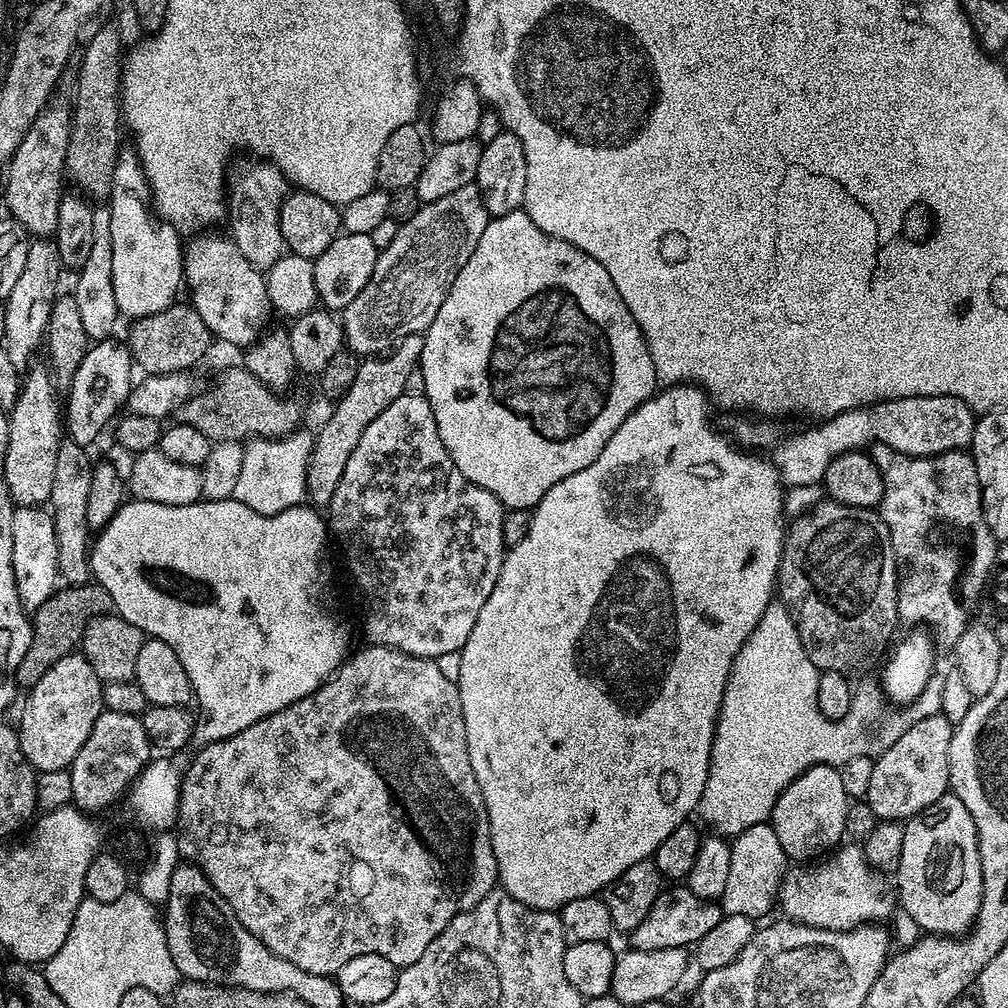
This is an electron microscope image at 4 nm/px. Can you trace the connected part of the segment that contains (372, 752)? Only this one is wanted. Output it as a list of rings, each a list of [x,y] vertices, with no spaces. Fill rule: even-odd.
[[[368,644],[364,646],[361,652],[355,652],[353,651],[344,663],[324,681],[321,688],[314,690],[314,694],[310,694],[306,698],[302,698],[250,726],[246,726],[246,730],[242,730],[230,738],[203,745],[197,751],[200,753],[192,761],[187,761],[184,769],[184,779],[180,781],[180,805],[176,810],[176,823],[174,825],[177,850],[180,851],[181,857],[187,863],[200,868],[205,878],[214,886],[214,890],[218,890],[220,897],[228,903],[229,908],[236,916],[236,921],[243,928],[250,930],[250,934],[254,934],[254,938],[258,938],[273,954],[286,958],[286,962],[294,962],[294,966],[306,970],[310,974],[329,978],[335,977],[350,959],[362,954],[381,955],[388,959],[392,965],[395,965],[397,969],[418,962],[418,958],[422,958],[422,954],[426,954],[426,946],[430,946],[430,942],[434,942],[434,938],[438,938],[438,934],[442,934],[442,930],[446,930],[446,926],[456,916],[457,912],[465,912],[474,906],[478,906],[478,902],[482,902],[482,898],[491,894],[498,884],[496,859],[494,858],[494,848],[490,842],[490,830],[488,829],[488,815],[484,809],[484,800],[480,796],[480,787],[474,778],[474,766],[470,766],[470,754],[466,746],[466,722],[462,718],[462,702],[460,701],[460,691],[456,688],[456,682],[450,681],[438,670],[435,659],[426,656],[411,656],[397,648],[387,648],[385,644]]]

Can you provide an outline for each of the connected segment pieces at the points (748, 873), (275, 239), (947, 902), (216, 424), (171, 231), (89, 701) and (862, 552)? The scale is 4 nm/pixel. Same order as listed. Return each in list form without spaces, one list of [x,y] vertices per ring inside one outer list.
[[[768,822],[750,826],[750,830],[742,830],[742,834],[731,841],[731,845],[730,874],[726,878],[726,890],[722,897],[723,915],[745,915],[752,921],[759,921],[759,916],[764,916],[771,908],[777,907],[780,883],[784,881],[790,859],[783,852],[782,845]]]
[[[256,162],[253,168],[233,167],[230,172],[230,183],[226,188],[226,220],[232,223],[230,238],[238,246],[242,258],[261,270],[270,269],[286,253],[282,230],[280,229],[280,204],[286,195],[285,178],[273,164],[267,162]]]
[[[946,794],[938,802],[926,806],[926,810],[922,810],[918,815],[912,817],[911,820],[904,824],[902,862],[900,863],[899,870],[894,874],[894,884],[898,889],[899,907],[904,908],[906,914],[910,914],[910,918],[914,918],[914,922],[918,922],[921,933],[959,938],[971,929],[972,924],[976,921],[976,915],[982,902],[982,862],[980,861],[980,851],[978,850],[978,834],[974,826],[974,818],[970,818],[970,810],[966,810],[966,806],[962,806],[962,802],[956,796]]]
[[[242,366],[226,369],[205,392],[199,392],[177,405],[174,416],[179,423],[202,430],[210,441],[244,442],[249,438],[279,438],[301,427],[299,402],[284,400],[288,398],[269,390],[258,377]]]
[[[124,150],[116,161],[110,193],[110,241],[113,246],[113,286],[121,317],[139,318],[166,310],[182,292],[184,248],[181,233],[150,210],[148,180],[135,151]]]
[[[82,654],[58,658],[38,682],[27,689],[24,709],[20,712],[18,735],[20,749],[37,773],[46,770],[71,769],[82,742],[90,738],[94,722],[105,711],[104,684]]]
[[[825,498],[787,525],[778,573],[778,596],[794,613],[802,646],[817,670],[852,678],[855,672],[874,667],[880,655],[889,651],[894,640],[892,635],[898,629],[896,568],[898,561],[892,550],[892,534],[879,511],[842,506]]]

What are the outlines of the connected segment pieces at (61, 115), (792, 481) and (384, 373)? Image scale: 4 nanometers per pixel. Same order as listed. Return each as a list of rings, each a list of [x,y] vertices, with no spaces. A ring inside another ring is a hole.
[[[56,103],[49,104],[40,112],[6,169],[4,202],[7,213],[22,225],[25,232],[36,238],[48,238],[55,233],[58,208],[64,195],[62,182],[66,174],[64,164],[69,146],[71,109]]]
[[[911,396],[910,398],[898,398],[897,400],[881,400],[871,406],[852,408],[848,412],[839,412],[837,416],[827,417],[823,422],[817,423],[820,424],[817,428],[808,428],[805,432],[798,432],[792,437],[789,435],[787,439],[771,453],[770,459],[772,463],[775,464],[777,472],[780,473],[783,483],[787,485],[789,489],[805,488],[811,484],[819,485],[821,481],[823,481],[824,475],[826,474],[826,466],[830,466],[830,462],[834,462],[834,458],[838,458],[847,452],[859,452],[861,450],[871,449],[875,444],[885,444],[907,456],[937,456],[943,452],[958,452],[967,449],[972,443],[972,435],[975,432],[977,419],[977,413],[969,404],[953,396]]]
[[[423,335],[407,336],[402,338],[395,348],[379,358],[364,358],[359,361],[359,368],[354,377],[354,382],[345,391],[344,396],[335,401],[332,413],[328,416],[328,421],[320,428],[320,433],[315,433],[312,441],[312,453],[308,463],[308,494],[307,499],[316,506],[327,506],[334,498],[334,490],[338,490],[338,478],[342,478],[342,470],[346,470],[346,462],[350,462],[350,454],[354,454],[354,446],[358,446],[358,438],[366,434],[366,426],[390,406],[398,397],[405,395],[404,387],[406,378],[410,378],[410,370],[418,367],[422,346],[424,345]]]

